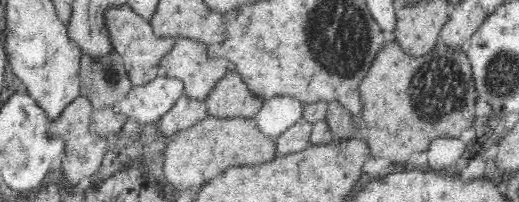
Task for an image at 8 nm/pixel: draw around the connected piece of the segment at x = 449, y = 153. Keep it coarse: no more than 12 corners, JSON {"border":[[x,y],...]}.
{"border":[[437,137],[427,149],[429,166],[448,169],[465,160],[465,141]]}

